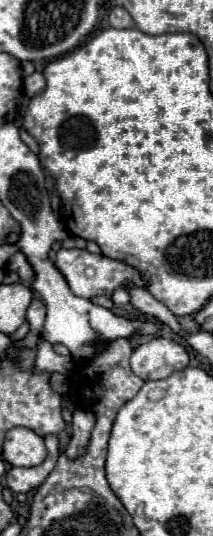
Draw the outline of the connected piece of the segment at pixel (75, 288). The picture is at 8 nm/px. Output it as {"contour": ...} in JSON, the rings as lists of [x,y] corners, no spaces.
{"contour":[[[61,248],[57,252],[55,266],[67,280],[71,292],[81,298],[93,298],[99,294],[111,296],[115,288],[125,288],[125,282],[133,282],[135,286],[143,288],[143,278],[139,278],[139,274],[135,274],[135,270],[131,266],[127,266],[125,262],[119,262],[119,260],[111,260],[103,254],[91,254],[87,250],[77,250],[77,248],[73,248],[73,250]]]}

